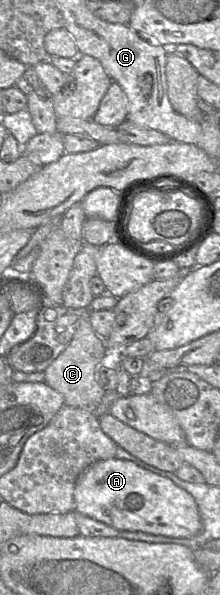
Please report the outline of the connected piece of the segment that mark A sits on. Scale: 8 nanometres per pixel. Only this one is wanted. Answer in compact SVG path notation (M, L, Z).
M116 457L95 462L79 476L74 510L118 531L141 531L172 538L189 538L202 529L193 496L172 480Z

